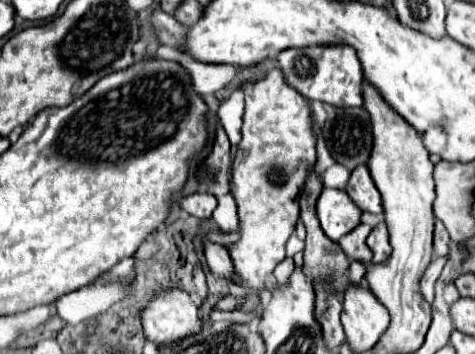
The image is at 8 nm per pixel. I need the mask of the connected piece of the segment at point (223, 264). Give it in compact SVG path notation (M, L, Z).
M204 241L204 255L206 255L210 271L216 277L224 277L224 279L232 281L234 267L232 267L232 259L230 259L226 247L222 247L218 243L212 243L212 241Z

